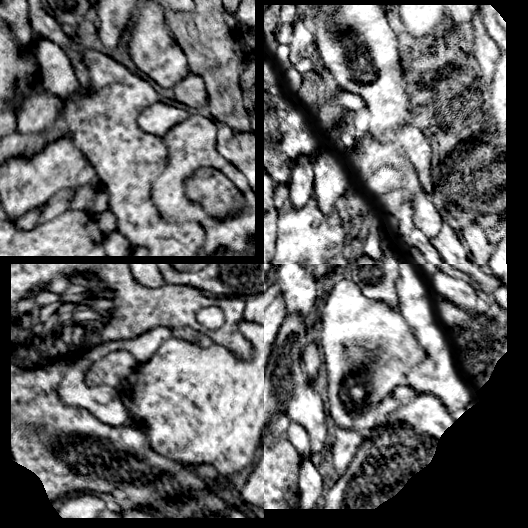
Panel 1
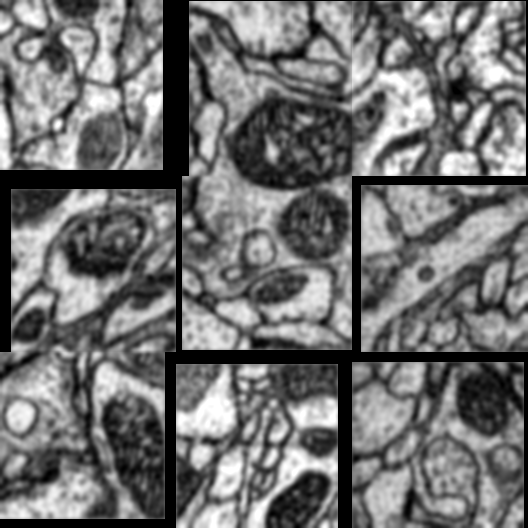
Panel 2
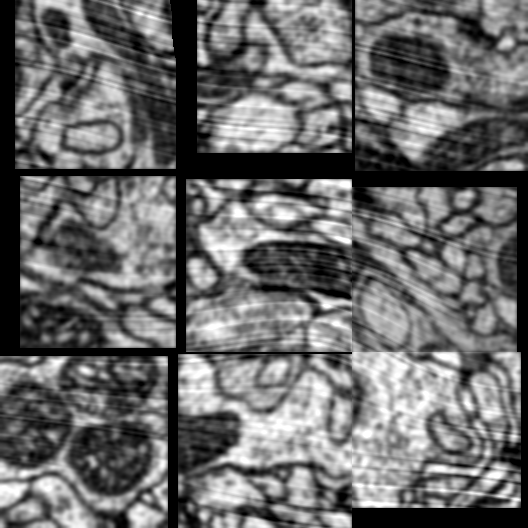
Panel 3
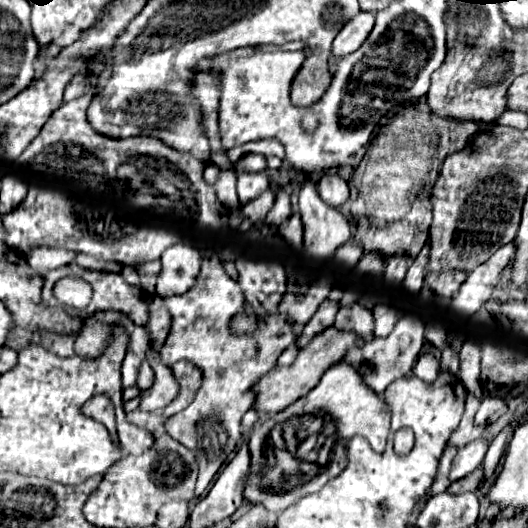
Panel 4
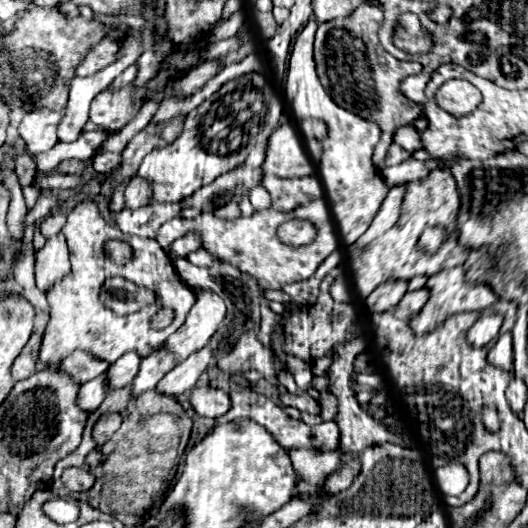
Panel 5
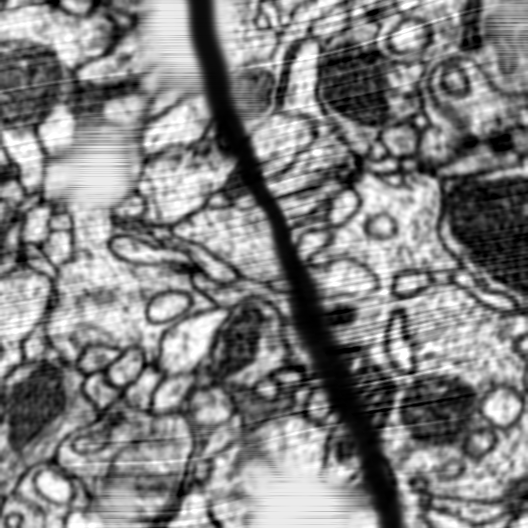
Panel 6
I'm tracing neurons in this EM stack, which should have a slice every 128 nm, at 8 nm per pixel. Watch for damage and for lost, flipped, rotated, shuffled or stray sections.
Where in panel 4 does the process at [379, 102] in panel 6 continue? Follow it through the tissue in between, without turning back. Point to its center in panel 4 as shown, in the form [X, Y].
[132, 488]

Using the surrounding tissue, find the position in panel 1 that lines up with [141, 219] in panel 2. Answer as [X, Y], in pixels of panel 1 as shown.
[356, 402]

